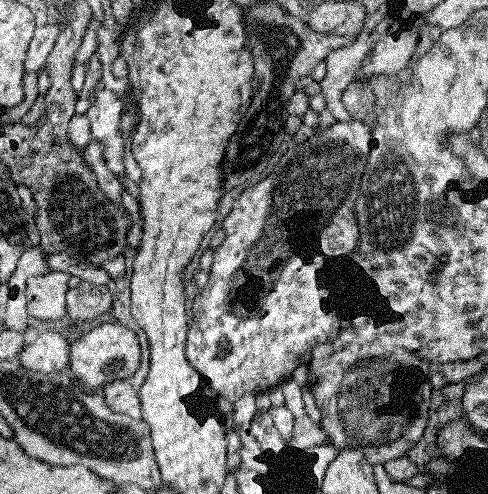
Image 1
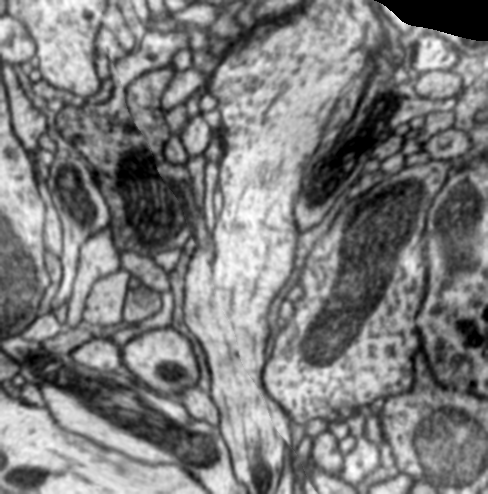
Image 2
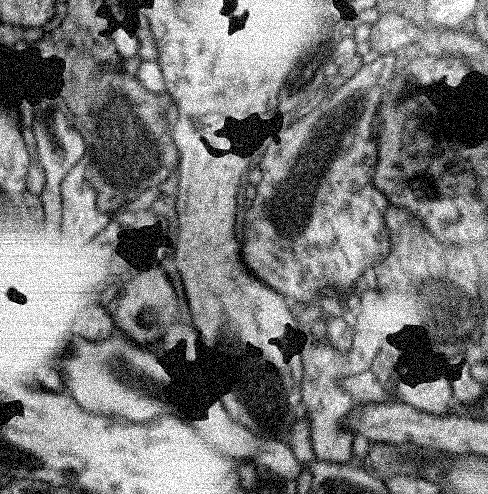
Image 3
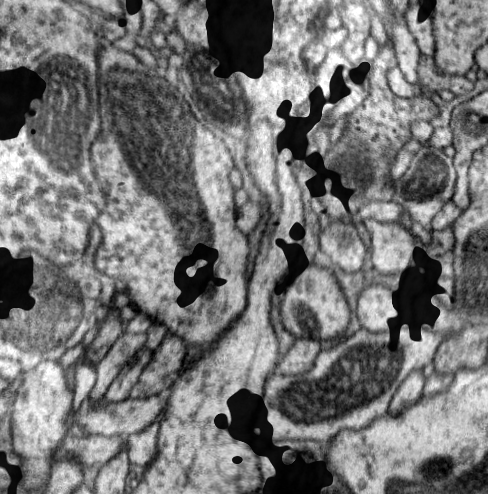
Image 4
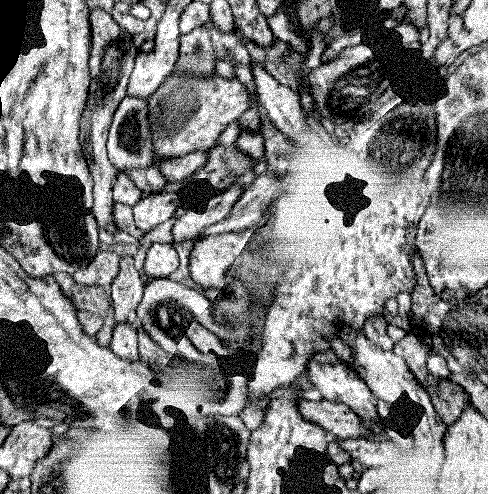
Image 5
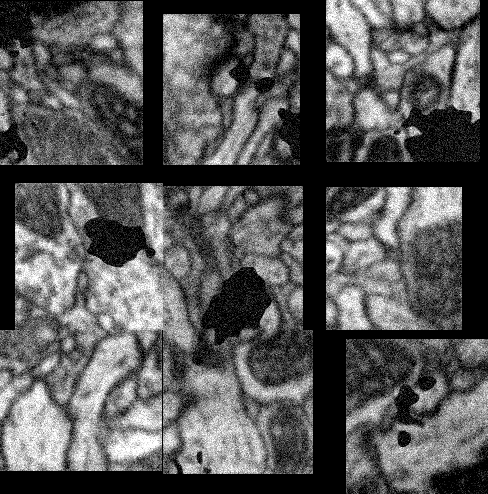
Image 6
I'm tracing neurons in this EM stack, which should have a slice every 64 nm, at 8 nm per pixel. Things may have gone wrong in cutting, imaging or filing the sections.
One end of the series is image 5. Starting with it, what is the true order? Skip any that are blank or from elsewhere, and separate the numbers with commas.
5, 6, 4, 1, 2, 3

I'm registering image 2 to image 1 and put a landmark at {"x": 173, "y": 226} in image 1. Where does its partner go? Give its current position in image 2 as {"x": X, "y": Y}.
{"x": 244, "y": 268}

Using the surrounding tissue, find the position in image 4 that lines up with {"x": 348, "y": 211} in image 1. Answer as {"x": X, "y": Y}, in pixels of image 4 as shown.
{"x": 105, "y": 131}

